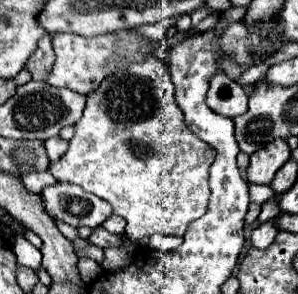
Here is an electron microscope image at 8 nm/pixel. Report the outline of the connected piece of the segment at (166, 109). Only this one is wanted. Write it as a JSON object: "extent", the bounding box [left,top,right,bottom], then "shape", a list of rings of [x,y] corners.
{"extent":[49,55,215,241],"shape":[[[149,55],[149,59],[141,63],[119,67],[115,75],[101,81],[95,93],[87,95],[87,107],[75,125],[75,135],[69,141],[69,151],[49,167],[51,175],[57,181],[81,185],[85,191],[105,199],[113,207],[115,215],[125,217],[125,233],[131,241],[139,241],[155,233],[181,237],[187,225],[207,211],[207,171],[215,159],[215,151],[207,147],[207,143],[203,143],[197,135],[187,131],[183,113],[179,113],[173,97],[169,69],[153,57],[155,55]]]}

